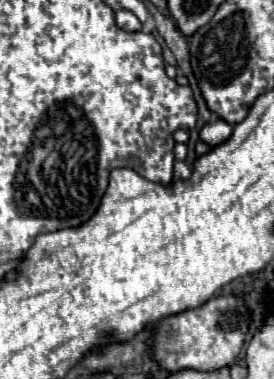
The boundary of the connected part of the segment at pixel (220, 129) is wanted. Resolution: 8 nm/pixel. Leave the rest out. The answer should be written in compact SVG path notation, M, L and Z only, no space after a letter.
M216 120L212 124L204 124L204 128L200 130L200 138L208 144L208 146L218 146L224 140L228 140L232 134L232 126L226 124L224 120Z

